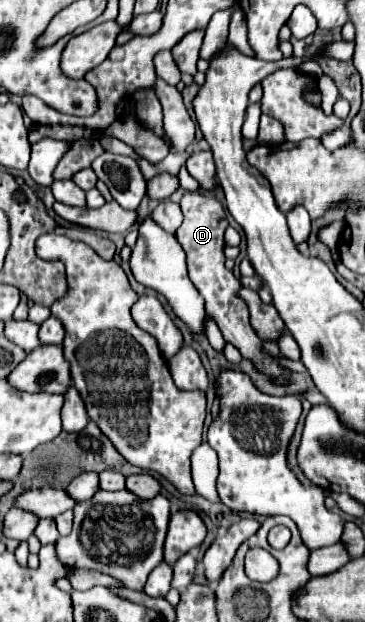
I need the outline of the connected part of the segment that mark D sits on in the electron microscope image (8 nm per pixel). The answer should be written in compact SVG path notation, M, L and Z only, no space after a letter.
M185 193L181 199L181 211L183 211L183 223L177 229L177 239L187 255L187 267L189 267L189 277L193 281L193 285L199 289L201 297L205 299L205 309L207 315L211 315L215 319L215 323L219 325L225 341L233 343L243 357L251 359L257 363L257 367L261 371L265 371L267 375L277 377L277 381L285 381L285 371L275 363L275 359L269 353L263 353L261 349L261 341L257 337L257 333L251 329L249 323L249 309L247 303L239 297L239 289L241 283L235 279L233 271L225 269L225 255L223 255L223 233L227 229L227 219L225 219L225 211L221 207L221 203L213 197L205 197L201 193Z

